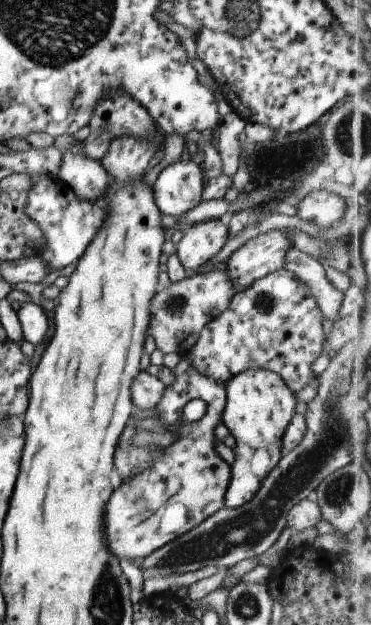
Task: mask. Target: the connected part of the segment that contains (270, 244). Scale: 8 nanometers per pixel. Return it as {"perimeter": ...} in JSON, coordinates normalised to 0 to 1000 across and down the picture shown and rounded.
{"perimeter":[[[722,366],[631,400],[604,419],[604,437],[620,446],[631,469],[658,466],[685,450],[760,430],[765,408],[787,397],[768,368]]]}

